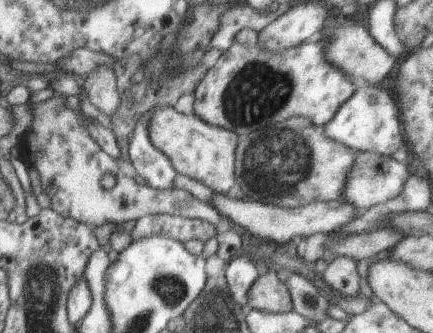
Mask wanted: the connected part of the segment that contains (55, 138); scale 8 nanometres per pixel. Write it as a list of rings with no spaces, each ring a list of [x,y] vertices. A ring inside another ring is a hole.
[[[55,93],[47,101],[32,103],[33,120],[19,141],[20,158],[24,164],[35,168],[40,177],[42,192],[50,199],[50,208],[64,218],[80,221],[92,228],[106,223],[122,224],[137,221],[143,216],[167,214],[220,224],[220,213],[208,201],[198,200],[186,190],[156,189],[151,185],[136,183],[121,169],[121,162],[104,152],[86,128],[84,113],[66,106],[66,96]],[[112,174],[116,184],[112,190],[102,188],[102,178]]]

